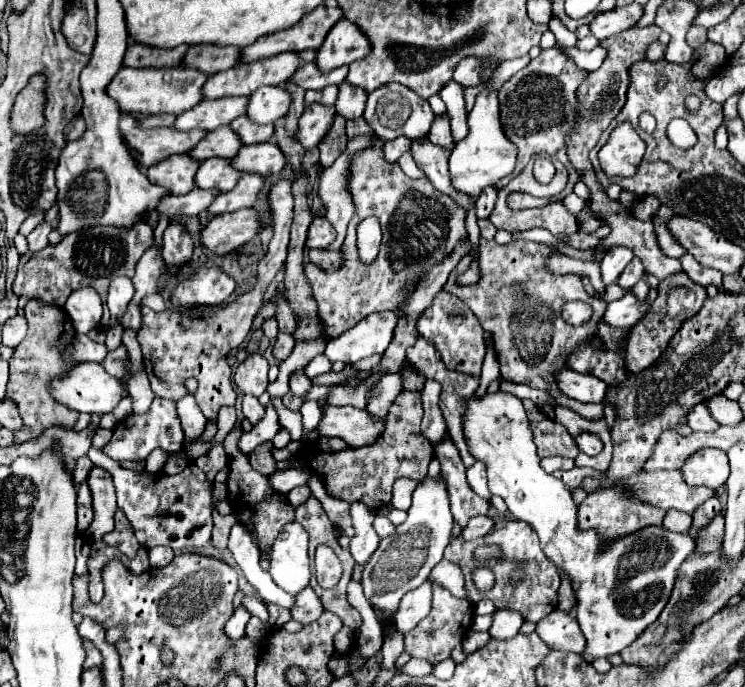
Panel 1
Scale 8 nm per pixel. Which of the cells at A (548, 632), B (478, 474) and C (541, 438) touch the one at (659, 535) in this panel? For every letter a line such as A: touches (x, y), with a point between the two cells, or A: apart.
A: touches (580, 632)
B: touches (486, 476)
C: touches (531, 429)

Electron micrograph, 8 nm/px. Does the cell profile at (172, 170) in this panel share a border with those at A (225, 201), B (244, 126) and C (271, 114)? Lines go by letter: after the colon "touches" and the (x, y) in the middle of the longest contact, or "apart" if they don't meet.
A: apart
B: apart
C: apart

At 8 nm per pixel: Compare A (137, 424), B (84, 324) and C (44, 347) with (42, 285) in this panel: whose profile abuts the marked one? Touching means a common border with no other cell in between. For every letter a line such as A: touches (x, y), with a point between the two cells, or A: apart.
A: apart
B: touches (92, 288)
C: touches (42, 300)

